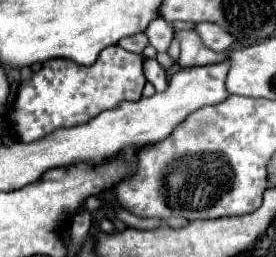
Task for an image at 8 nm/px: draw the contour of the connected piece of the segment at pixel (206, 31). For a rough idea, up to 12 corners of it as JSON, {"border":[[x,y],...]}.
{"border":[[210,22],[196,24],[202,42],[218,52],[232,46],[234,36]]}

